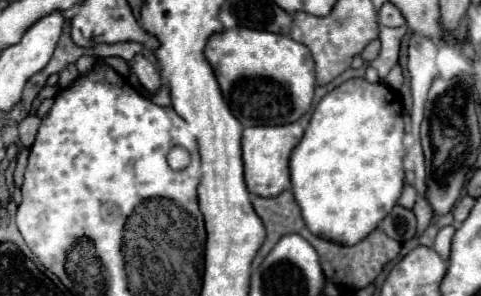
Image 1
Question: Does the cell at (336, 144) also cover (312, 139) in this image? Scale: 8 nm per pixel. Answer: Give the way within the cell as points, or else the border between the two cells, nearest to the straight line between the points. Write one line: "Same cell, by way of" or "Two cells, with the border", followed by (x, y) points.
Same cell, by way of (336, 132)

